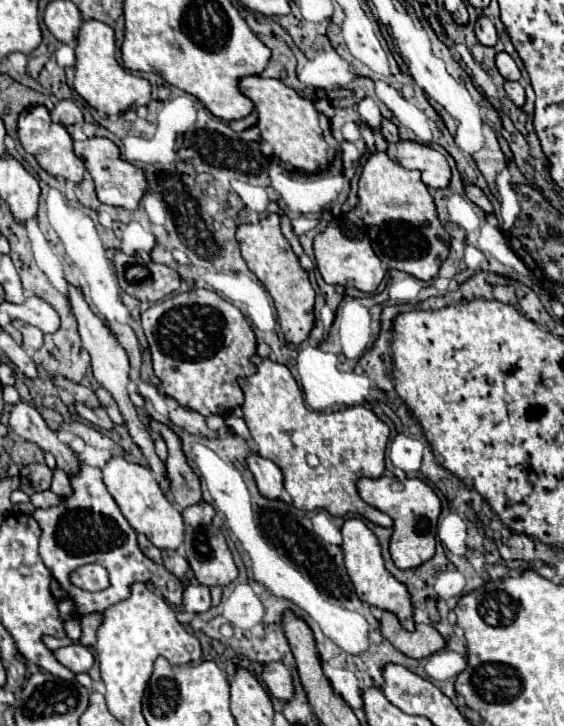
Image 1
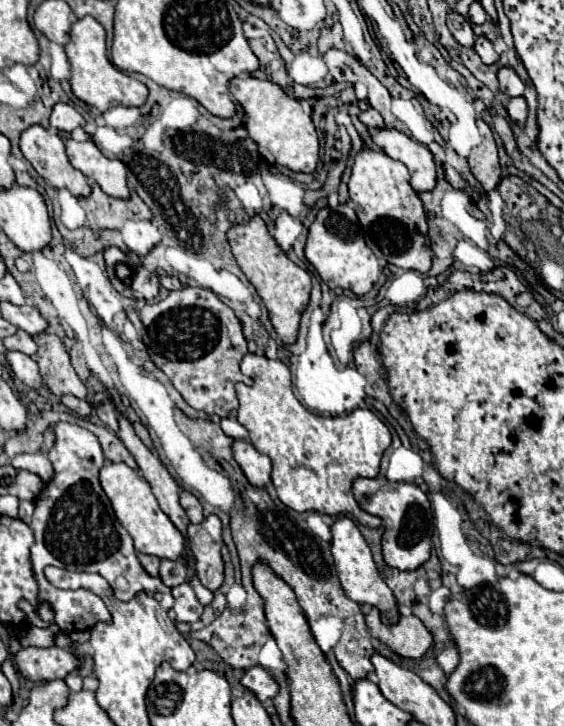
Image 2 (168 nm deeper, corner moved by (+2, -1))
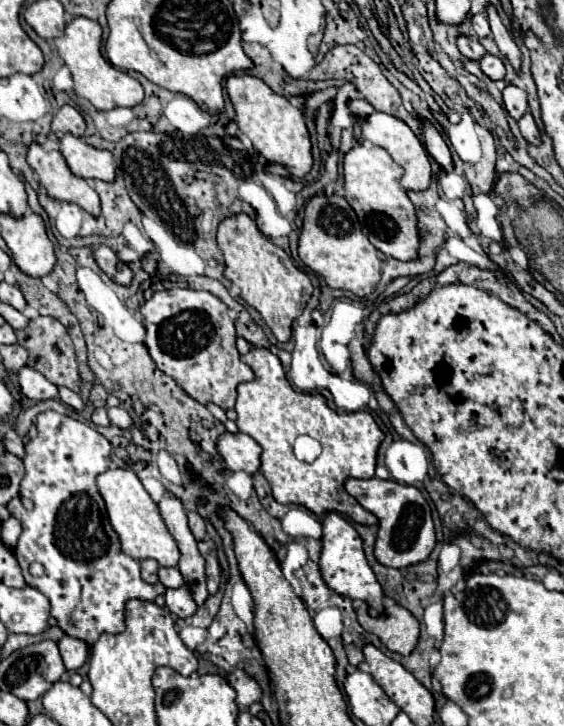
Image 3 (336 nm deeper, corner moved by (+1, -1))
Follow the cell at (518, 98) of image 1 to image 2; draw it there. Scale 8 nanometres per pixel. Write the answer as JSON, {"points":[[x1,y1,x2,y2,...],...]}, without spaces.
{"points":[[524,96,510,98,510,102,508,102,508,114,510,114,512,122,516,122,518,126,524,126,524,122,526,122,526,112,528,112,528,106,526,106]]}

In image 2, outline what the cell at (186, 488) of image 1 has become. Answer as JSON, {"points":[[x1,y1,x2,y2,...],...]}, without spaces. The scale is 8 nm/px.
{"points":[[182,490,182,494,180,494,180,504,182,504,182,508,186,510,190,522,196,524,196,522,200,522,200,520,204,518,204,516,202,516,202,504,198,502,198,498,196,498,194,494]]}

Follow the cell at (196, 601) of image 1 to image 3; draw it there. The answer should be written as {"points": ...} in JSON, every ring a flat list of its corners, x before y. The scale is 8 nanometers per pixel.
{"points":[[185,586,183,588,175,588,175,590,167,590,165,592,165,606,177,618,187,618,197,610,197,604,191,598,191,592]]}

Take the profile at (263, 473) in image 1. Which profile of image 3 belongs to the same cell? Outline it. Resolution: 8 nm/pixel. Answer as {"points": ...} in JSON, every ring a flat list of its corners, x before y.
{"points":[[225,432,217,440,217,450,225,468,229,470,245,470,249,474,257,472,261,466,261,446,247,434]]}

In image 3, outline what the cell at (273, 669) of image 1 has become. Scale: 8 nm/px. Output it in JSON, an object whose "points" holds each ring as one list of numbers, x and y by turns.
{"points":[[233,670,227,680,229,680,231,688,237,692,237,698,235,698,237,706,251,706,253,702,259,702,259,698,261,698,261,688,259,688,259,684,257,684,251,676,247,676,243,670]]}

